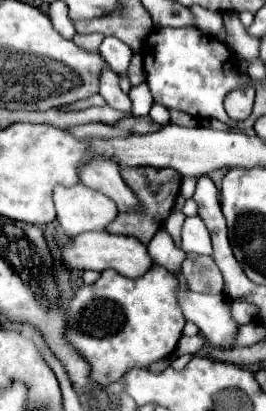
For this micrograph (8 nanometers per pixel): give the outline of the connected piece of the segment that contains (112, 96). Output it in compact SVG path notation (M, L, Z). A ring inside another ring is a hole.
M105 70L103 74L101 74L101 90L99 90L99 94L105 98L105 102L111 106L111 108L115 108L115 110L119 110L119 112L131 112L131 100L129 100L129 96L119 88L119 82L117 82L119 78L113 74L113 72L109 72L109 70Z

